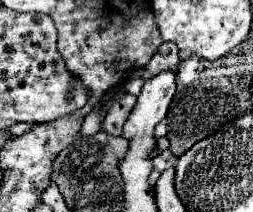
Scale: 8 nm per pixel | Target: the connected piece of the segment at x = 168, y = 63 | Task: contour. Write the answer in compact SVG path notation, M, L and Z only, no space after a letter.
M163 42L157 50L157 54L151 58L151 62L147 64L147 70L155 76L159 72L177 72L181 58L179 58L179 50L175 48L175 44L171 42Z

